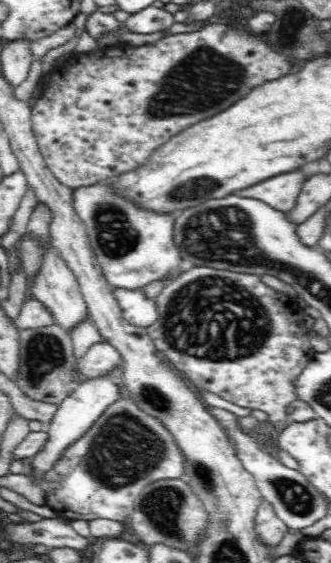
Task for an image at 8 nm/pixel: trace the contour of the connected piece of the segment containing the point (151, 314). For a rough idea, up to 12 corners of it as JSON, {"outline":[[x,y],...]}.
{"outline":[[114,287],[121,316],[146,329],[157,320],[156,297]]}

